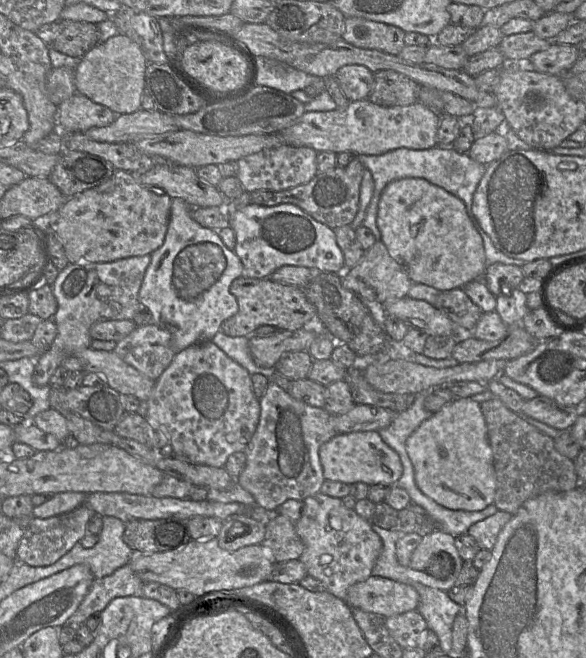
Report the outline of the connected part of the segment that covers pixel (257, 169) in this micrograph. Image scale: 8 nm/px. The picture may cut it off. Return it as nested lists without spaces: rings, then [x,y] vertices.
[[[284,144],[280,147],[263,149],[238,160],[239,170],[236,177],[244,190],[281,191],[310,182],[318,173],[317,151],[310,147],[295,147]]]

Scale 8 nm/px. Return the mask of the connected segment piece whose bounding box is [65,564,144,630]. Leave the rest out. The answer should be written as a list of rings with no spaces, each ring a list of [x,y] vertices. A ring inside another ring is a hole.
[[[129,564],[116,569],[111,575],[94,579],[88,593],[65,625],[77,630],[92,614],[102,612],[113,599],[125,596],[143,597],[143,585],[144,582]]]

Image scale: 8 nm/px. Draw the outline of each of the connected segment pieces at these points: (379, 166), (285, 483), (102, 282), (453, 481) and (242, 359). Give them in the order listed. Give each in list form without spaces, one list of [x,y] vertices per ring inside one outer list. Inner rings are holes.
[[[437,145],[424,150],[398,148],[381,155],[359,155],[359,160],[362,162],[364,167],[371,172],[374,180],[374,193],[367,208],[366,216],[362,225],[372,231],[377,241],[381,240],[381,233],[377,226],[377,213],[379,201],[384,188],[394,180],[402,178],[423,178],[457,196],[465,203],[468,216],[483,239],[488,265],[501,262],[522,267],[525,263],[520,259],[511,258],[497,249],[489,235],[482,229],[479,221],[473,214],[473,195],[481,178],[485,174],[487,165],[473,160],[468,153],[460,153],[453,147]]]
[[[269,382],[259,402],[259,422],[244,450],[246,464],[236,480],[252,494],[258,506],[275,513],[288,499],[304,500],[321,492],[326,479],[319,449],[338,433],[332,427],[332,414],[325,407],[301,402],[275,382]]]
[[[142,255],[123,258],[113,262],[69,263],[59,272],[51,286],[58,304],[57,312],[52,318],[57,326],[57,335],[51,346],[35,359],[35,370],[33,373],[33,383],[35,385],[49,385],[52,374],[65,357],[71,355],[74,351],[90,347],[92,341],[90,328],[95,322],[100,320],[133,320],[141,305],[138,293],[150,261],[151,255]]]
[[[456,397],[423,421],[408,437],[406,450],[418,488],[451,510],[480,511],[493,504],[497,480],[493,452],[480,404]]]
[[[219,331],[211,341],[230,358],[246,368],[251,375],[262,374],[270,379],[276,369],[274,367],[260,367],[254,363],[249,350],[249,337],[230,337]]]

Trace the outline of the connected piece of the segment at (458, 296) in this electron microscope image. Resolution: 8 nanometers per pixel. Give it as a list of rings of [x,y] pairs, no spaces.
[[[464,288],[441,291],[433,306],[449,317],[457,328],[466,334],[472,333],[483,313],[469,298]]]

